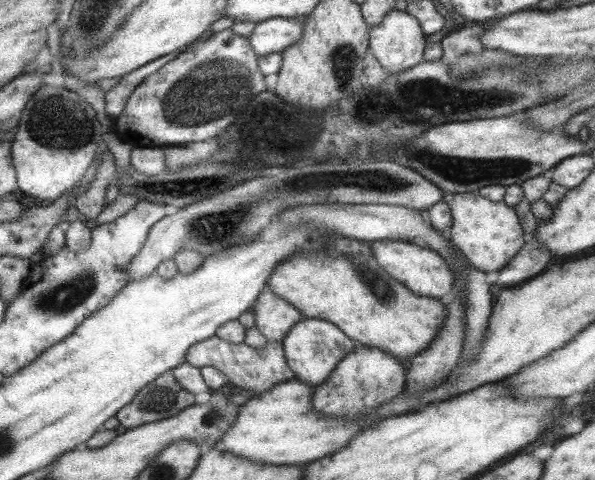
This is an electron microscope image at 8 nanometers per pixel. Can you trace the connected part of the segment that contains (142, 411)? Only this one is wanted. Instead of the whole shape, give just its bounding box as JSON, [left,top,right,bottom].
[117,369,196,429]

